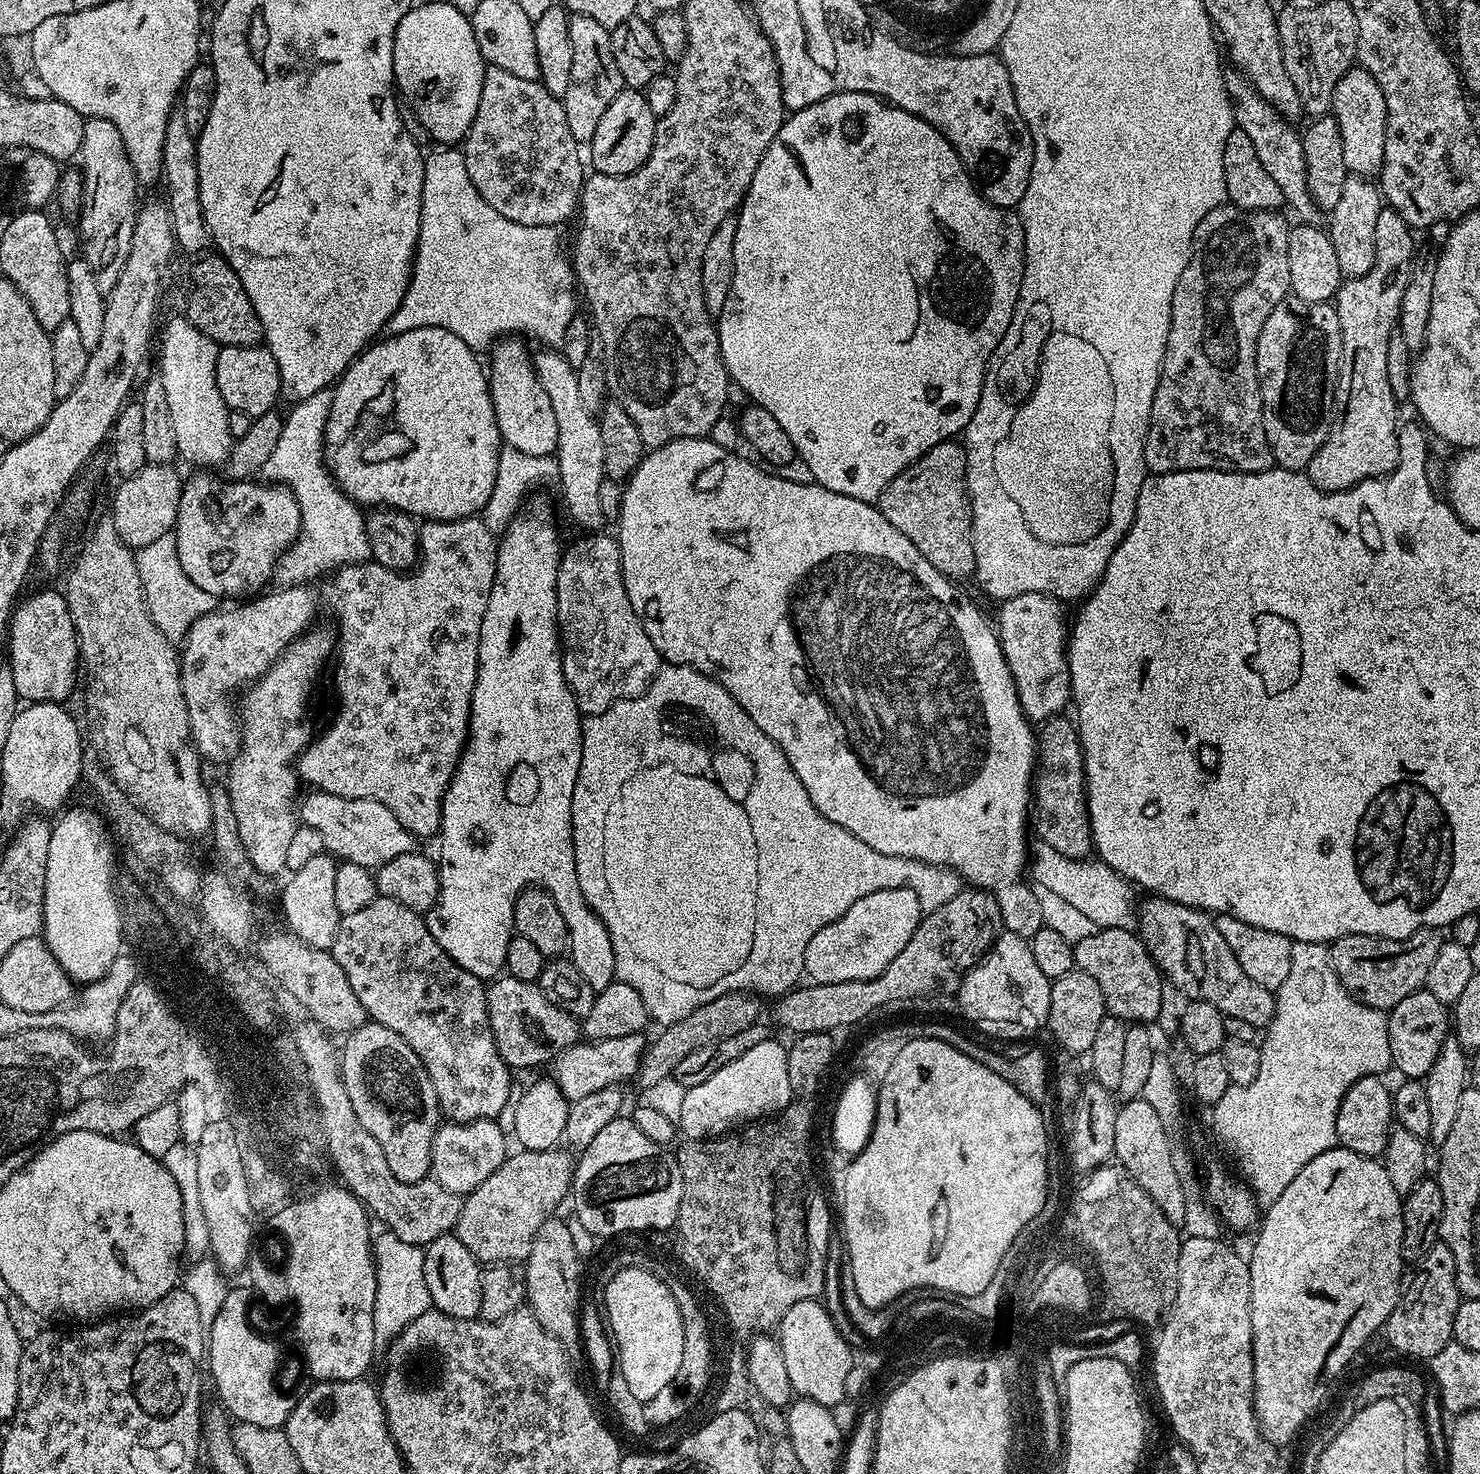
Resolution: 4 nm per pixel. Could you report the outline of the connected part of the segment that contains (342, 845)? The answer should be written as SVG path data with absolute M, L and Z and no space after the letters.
M319 790L309 791L309 796L299 801L298 820L303 827L318 830L324 843L324 852L341 861L358 862L373 870L381 868L390 858L406 854L417 847L417 837L408 832L396 815L377 800L342 798Z

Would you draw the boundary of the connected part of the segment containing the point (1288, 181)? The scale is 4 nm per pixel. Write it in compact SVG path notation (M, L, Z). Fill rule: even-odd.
M1239 70L1225 71L1224 81L1228 97L1232 103L1232 119L1235 127L1241 128L1250 138L1250 143L1254 145L1254 150L1258 153L1258 162L1262 162L1262 170L1274 178L1278 185L1278 190L1282 190L1285 205L1296 211L1296 220L1301 224L1323 225L1326 220L1326 212L1317 206L1310 190L1307 188L1308 171L1305 164L1305 152L1299 134L1288 124L1289 121L1281 117L1279 112L1258 94L1258 90Z

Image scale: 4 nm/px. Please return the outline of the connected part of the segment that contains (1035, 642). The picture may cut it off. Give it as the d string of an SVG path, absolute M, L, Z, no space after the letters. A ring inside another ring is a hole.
M1031 592L1030 594L1018 594L1014 598L1003 601L999 605L1000 613L997 614L996 620L994 619L994 627L996 634L1000 638L1000 645L1002 646L1002 654L1006 658L1006 666L1010 666L1012 677L1014 678L1014 686L1018 694L1018 702L1022 706L1024 716L1029 722L1040 722L1045 718L1053 715L1054 708L1052 704L1056 704L1060 700L1060 695L1069 691L1070 685L1068 682L1068 638L1070 635L1070 620L1069 617L1064 617L1065 605L1057 600L1054 596L1047 596L1045 592Z

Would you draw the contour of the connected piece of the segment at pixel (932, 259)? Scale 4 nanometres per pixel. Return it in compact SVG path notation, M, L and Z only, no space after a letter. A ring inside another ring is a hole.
M835 92L832 96L822 98L802 110L792 112L784 121L784 125L778 130L774 142L766 150L762 162L758 162L758 170L754 170L754 178L748 187L748 193L744 195L744 203L738 209L735 217L736 237L734 238L734 282L730 282L730 294L726 298L726 306L722 306L719 317L716 320L716 333L720 339L720 353L724 359L724 365L728 371L731 383L736 384L749 396L751 403L758 408L770 410L774 414L778 426L790 434L790 442L794 446L797 457L810 466L816 483L821 484L826 490L834 490L834 494L846 494L850 498L879 501L882 490L902 470L909 468L914 461L919 460L934 446L949 443L953 438L959 437L967 428L974 410L978 406L978 398L982 394L984 376L988 373L988 364L992 360L994 350L1002 342L1006 330L1012 321L1012 315L1016 313L1016 303L1020 297L1020 287L1024 277L1024 228L1020 225L1020 217L1015 211L999 208L989 202L976 186L968 169L965 168L960 156L954 150L950 141L941 134L937 128L930 126L922 118L910 114L906 110L896 107L895 104L885 102L881 97L871 96L868 92Z

